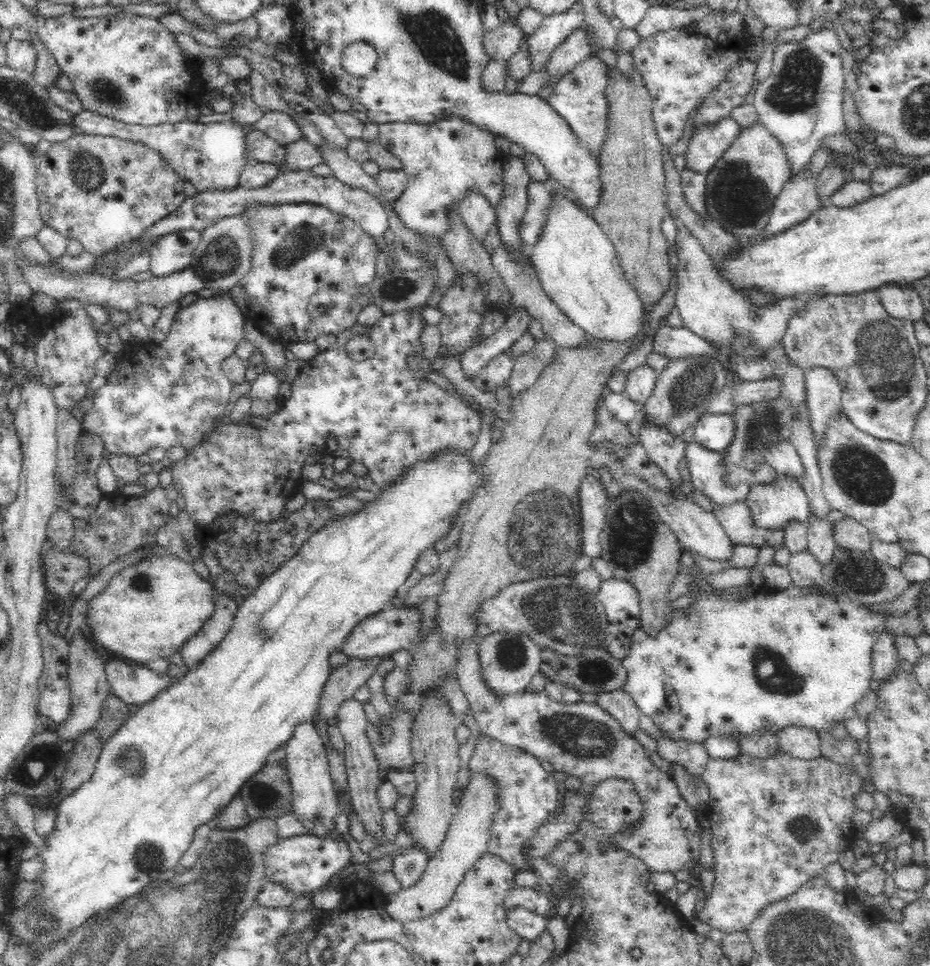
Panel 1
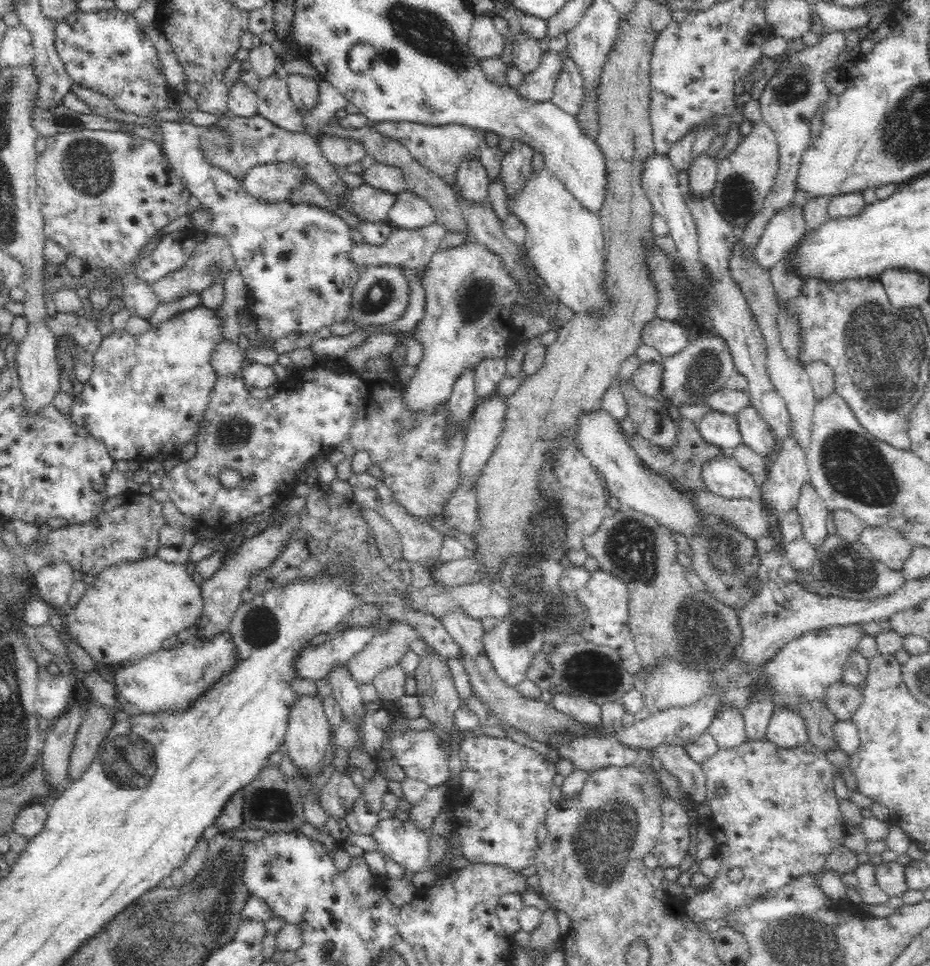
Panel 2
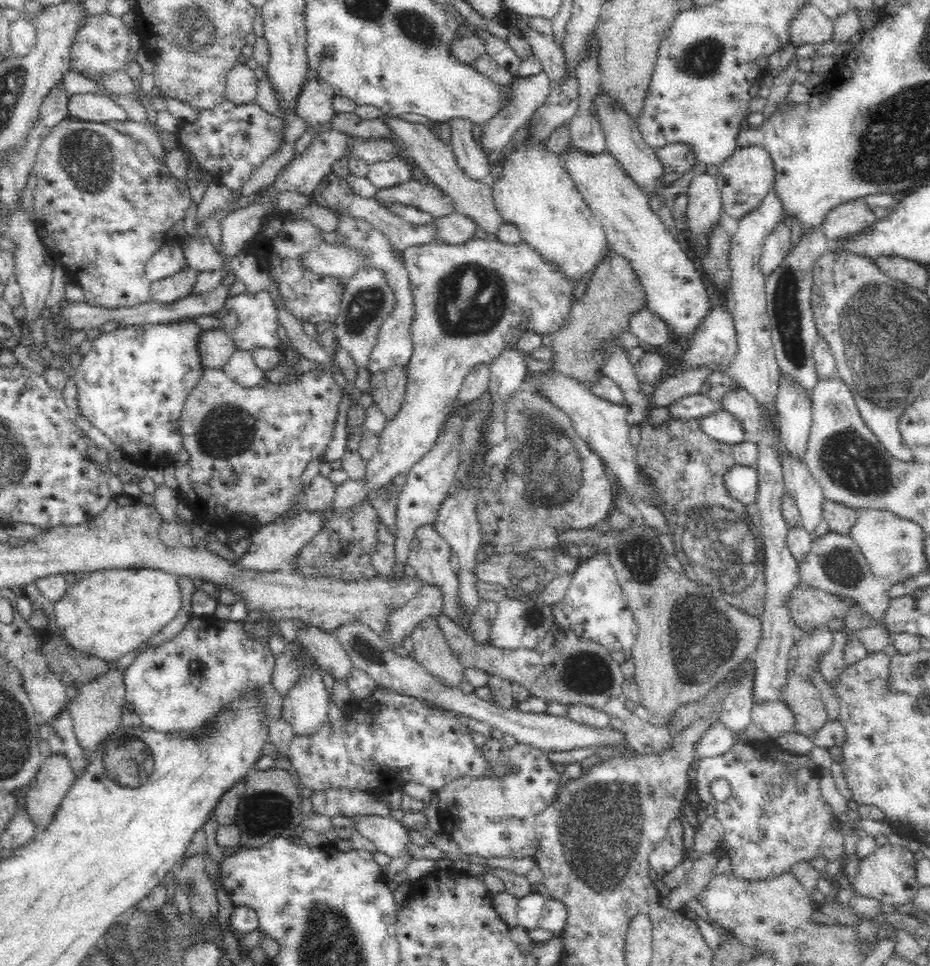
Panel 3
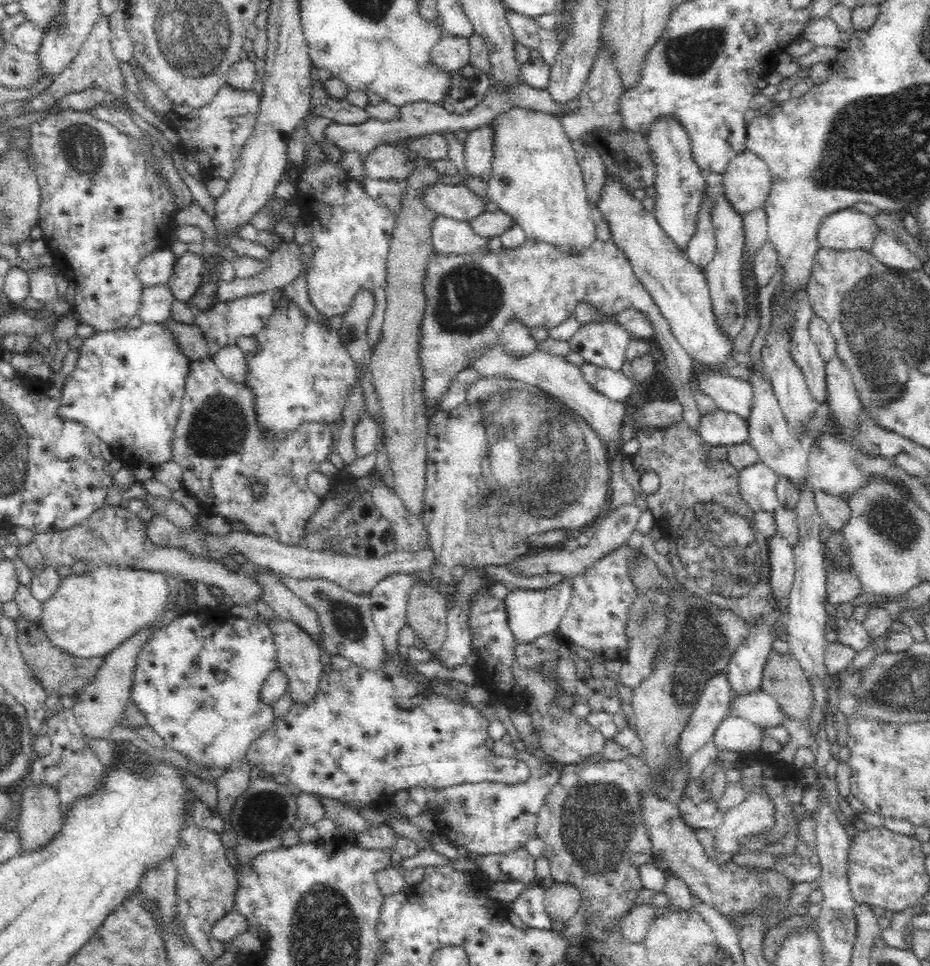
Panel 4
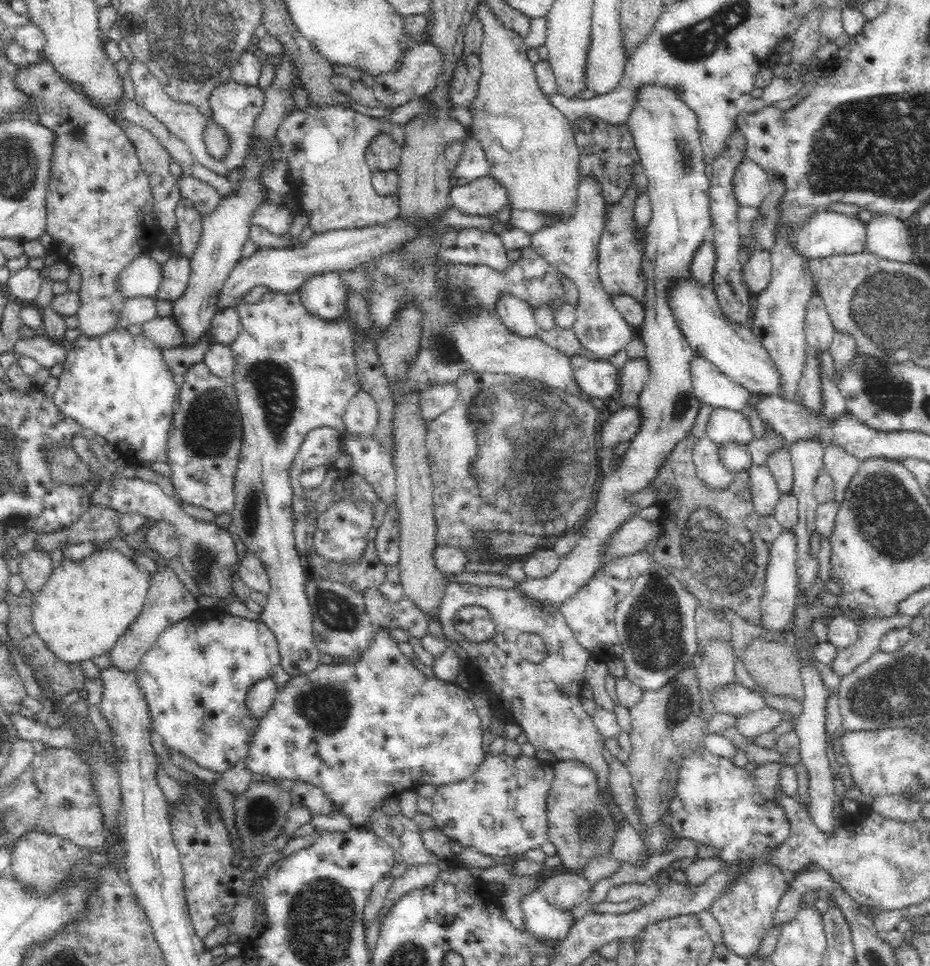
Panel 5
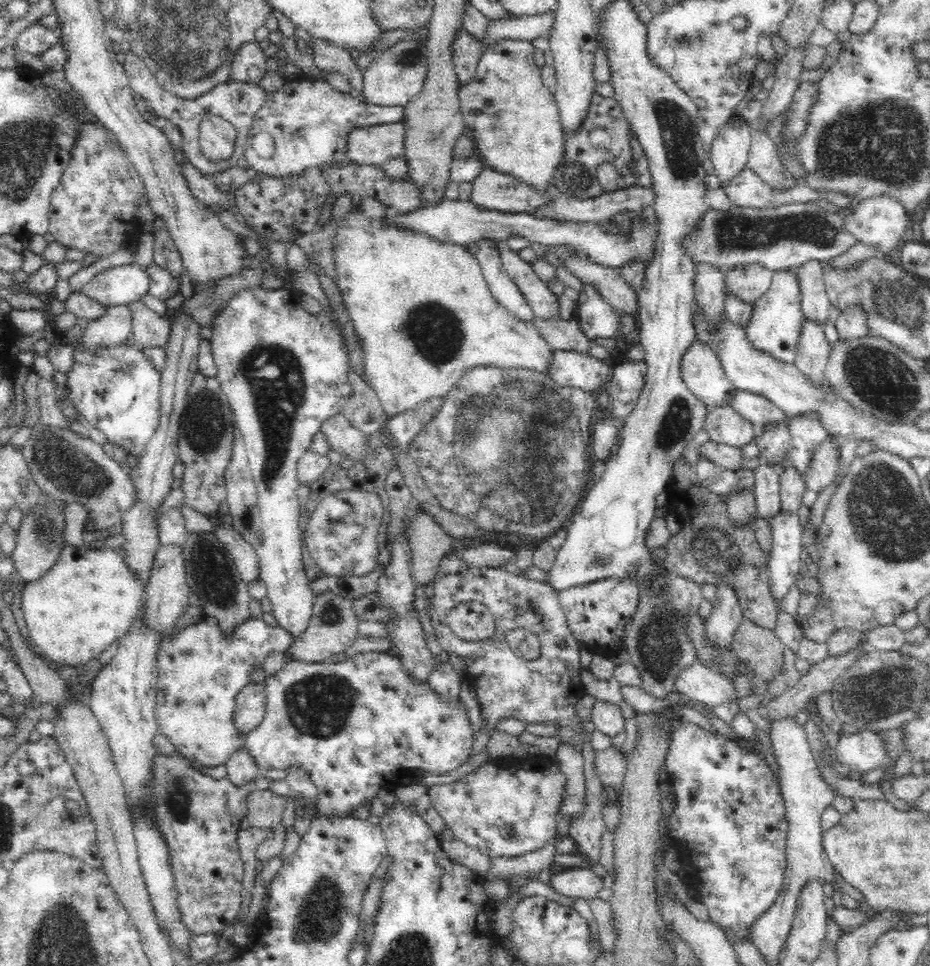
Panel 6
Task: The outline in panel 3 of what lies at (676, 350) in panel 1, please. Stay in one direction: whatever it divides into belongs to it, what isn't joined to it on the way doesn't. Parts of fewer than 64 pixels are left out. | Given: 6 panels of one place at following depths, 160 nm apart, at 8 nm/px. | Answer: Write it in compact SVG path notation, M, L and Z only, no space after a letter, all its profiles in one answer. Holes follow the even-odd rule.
M647 307L632 312L627 323L628 332L636 336L640 344L648 349L657 349L674 339L665 322Z

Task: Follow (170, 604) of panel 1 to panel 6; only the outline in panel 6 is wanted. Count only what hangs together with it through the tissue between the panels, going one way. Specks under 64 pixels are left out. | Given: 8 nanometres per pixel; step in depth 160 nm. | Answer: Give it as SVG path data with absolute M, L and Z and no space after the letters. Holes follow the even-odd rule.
M87 544L66 545L61 558L48 572L32 582L25 582L21 591L21 609L32 642L51 660L72 667L98 657L113 642L126 634L127 626L142 604L144 586L131 576L120 551L105 546L90 548Z

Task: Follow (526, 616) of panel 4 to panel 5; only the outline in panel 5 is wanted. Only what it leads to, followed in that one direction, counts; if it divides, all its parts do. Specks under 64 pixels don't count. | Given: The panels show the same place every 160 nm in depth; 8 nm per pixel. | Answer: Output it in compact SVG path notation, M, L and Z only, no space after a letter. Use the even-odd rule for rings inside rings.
M642 83L633 94L633 103L627 112L625 123L633 136L633 143L639 154L641 162L648 178L647 193L651 200L652 220L647 228L645 236L645 247L642 255L642 271L646 286L644 286L644 320L640 326L640 340L646 348L645 359L649 364L649 379L643 386L638 402L638 417L640 423L625 453L619 457L617 465L612 466L608 473L600 476L600 486L596 490L592 510L584 516L584 520L575 529L577 538L574 548L559 559L556 570L542 578L526 578L518 589L522 589L526 595L534 597L536 601L550 601L554 605L561 606L570 595L578 592L582 586L588 584L598 572L602 572L613 554L609 552L609 545L614 540L614 534L620 532L620 528L634 516L640 514L640 509L636 502L632 500L636 494L650 487L656 482L662 464L669 458L670 452L676 448L688 434L691 434L692 426L697 422L701 414L700 400L693 393L693 384L689 371L691 358L695 356L693 348L690 347L689 340L678 325L677 316L671 308L671 299L675 287L682 285L685 281L691 280L691 267L694 261L694 254L698 252L704 240L709 237L712 227L712 212L709 207L710 177L706 174L706 162L704 162L704 151L700 138L698 117L688 103L678 95L678 89L674 86L666 86L662 83Z

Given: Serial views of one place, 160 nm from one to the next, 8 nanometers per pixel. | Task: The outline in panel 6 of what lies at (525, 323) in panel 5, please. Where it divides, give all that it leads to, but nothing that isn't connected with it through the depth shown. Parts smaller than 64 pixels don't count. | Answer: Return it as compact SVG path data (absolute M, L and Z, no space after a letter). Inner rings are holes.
M479 238L473 242L473 246L473 255L478 259L484 279L494 298L517 318L532 321L532 309L507 274L497 241L492 238Z

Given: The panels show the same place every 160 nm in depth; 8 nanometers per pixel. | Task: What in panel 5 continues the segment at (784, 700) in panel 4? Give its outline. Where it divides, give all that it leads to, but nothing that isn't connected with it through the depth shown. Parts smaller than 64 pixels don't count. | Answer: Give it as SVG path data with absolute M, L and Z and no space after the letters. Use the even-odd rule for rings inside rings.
M766 638L754 639L741 654L742 664L746 667L753 681L772 695L792 695L802 701L805 688L800 674L800 665L792 646L784 642L774 642Z

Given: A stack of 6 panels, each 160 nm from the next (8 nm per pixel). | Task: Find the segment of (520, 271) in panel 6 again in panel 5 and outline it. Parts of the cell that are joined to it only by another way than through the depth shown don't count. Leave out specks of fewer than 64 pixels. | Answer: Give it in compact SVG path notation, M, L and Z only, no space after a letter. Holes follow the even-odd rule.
M475 228L462 232L448 232L441 240L438 254L445 262L458 265L485 265L506 273L514 263L508 258L507 248L496 232L482 232Z

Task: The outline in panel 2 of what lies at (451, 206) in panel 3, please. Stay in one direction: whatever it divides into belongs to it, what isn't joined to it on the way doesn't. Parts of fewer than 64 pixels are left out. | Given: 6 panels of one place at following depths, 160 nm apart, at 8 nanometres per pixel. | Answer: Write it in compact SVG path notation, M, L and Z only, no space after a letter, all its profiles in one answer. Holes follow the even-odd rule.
M366 183L350 188L350 191L352 191L350 199L354 201L354 207L356 207L360 219L370 219L378 222L386 217L392 205L396 204L399 193L380 190Z

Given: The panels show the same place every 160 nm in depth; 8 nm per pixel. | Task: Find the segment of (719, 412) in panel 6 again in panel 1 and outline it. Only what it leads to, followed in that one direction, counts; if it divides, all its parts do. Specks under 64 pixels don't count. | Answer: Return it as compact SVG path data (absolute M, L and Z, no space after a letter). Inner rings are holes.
M702 414L694 423L694 441L710 450L724 453L734 440L734 423L734 414Z

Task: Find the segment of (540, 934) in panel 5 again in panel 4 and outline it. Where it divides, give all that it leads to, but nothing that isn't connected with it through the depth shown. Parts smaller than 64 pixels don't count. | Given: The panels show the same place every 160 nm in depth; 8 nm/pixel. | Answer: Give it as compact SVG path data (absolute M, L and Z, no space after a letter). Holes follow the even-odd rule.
M545 886L526 888L508 907L522 919L526 927L550 930L554 919L545 909Z

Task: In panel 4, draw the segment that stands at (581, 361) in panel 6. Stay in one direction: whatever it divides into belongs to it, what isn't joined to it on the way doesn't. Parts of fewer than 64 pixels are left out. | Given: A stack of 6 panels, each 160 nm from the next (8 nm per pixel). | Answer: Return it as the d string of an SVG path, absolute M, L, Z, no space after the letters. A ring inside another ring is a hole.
M586 362L581 364L579 369L585 381L596 392L603 394L610 400L625 402L632 393L632 381L622 372L622 369L612 370Z

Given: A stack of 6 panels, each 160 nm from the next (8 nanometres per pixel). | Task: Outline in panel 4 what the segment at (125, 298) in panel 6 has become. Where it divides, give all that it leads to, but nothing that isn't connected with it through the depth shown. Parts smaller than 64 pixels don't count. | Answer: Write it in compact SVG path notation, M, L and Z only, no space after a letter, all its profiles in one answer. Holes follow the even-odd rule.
M166 246L147 254L136 266L136 279L144 289L166 285L172 276L176 256Z

